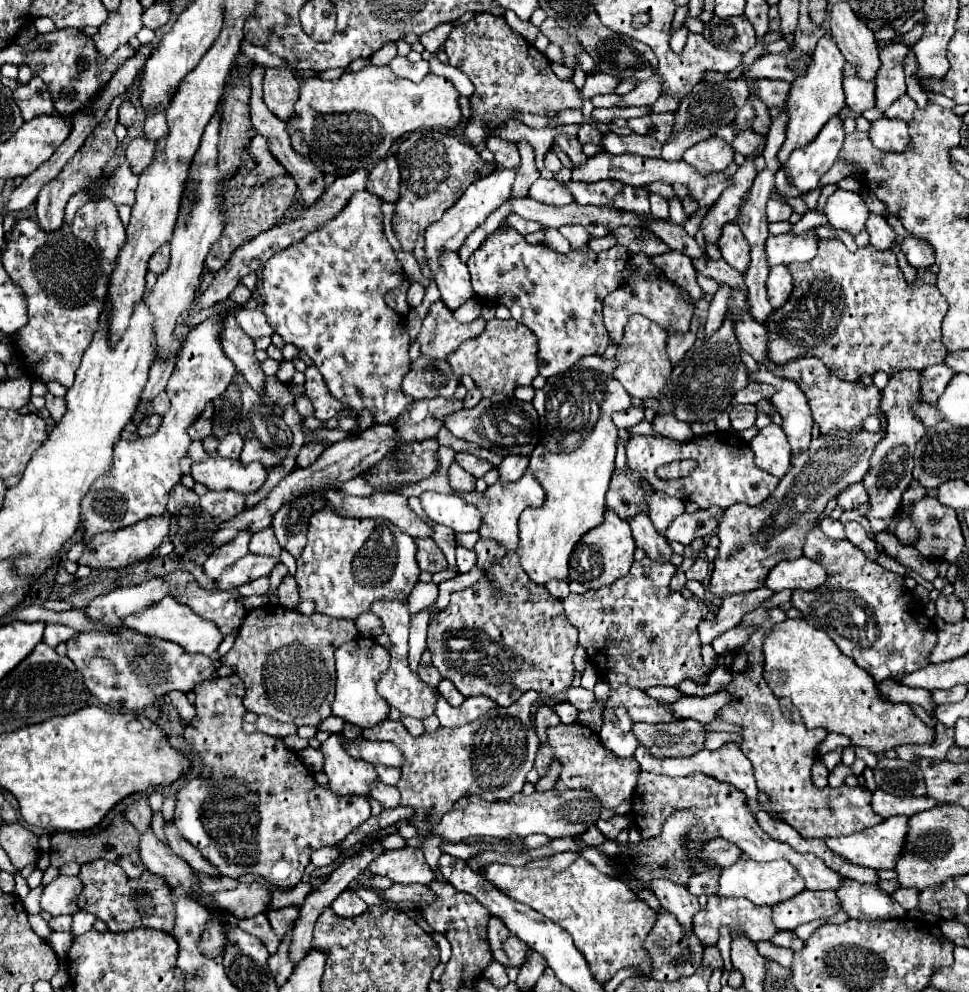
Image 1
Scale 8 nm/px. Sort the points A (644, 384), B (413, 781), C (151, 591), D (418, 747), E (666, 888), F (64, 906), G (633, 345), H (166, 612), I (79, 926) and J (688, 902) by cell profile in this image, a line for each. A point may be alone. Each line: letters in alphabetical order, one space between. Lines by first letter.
A G
B D
C
E J
F
H
I

